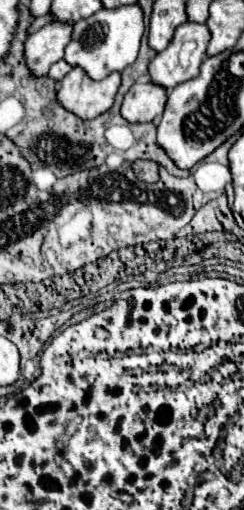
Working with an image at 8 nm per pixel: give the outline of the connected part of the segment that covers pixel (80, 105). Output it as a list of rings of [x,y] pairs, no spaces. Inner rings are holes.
[[[72,68],[58,88],[58,102],[80,120],[92,120],[110,110],[120,86],[120,74],[112,72],[104,80],[92,80],[84,70]]]

